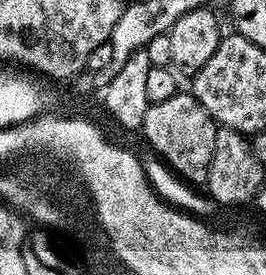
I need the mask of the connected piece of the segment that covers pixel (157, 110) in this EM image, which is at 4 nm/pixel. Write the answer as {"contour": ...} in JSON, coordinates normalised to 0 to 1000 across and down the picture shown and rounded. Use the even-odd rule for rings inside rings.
{"contour":[[[669,331],[639,349],[639,360],[579,371],[545,393],[526,425],[523,480],[530,487],[541,484],[549,527],[590,560],[662,644],[718,665],[726,676],[752,680],[771,669],[793,567],[805,564],[805,513],[816,465],[820,458],[801,440],[797,422],[759,389],[759,375],[744,375],[744,360],[722,353],[718,335]]]}

